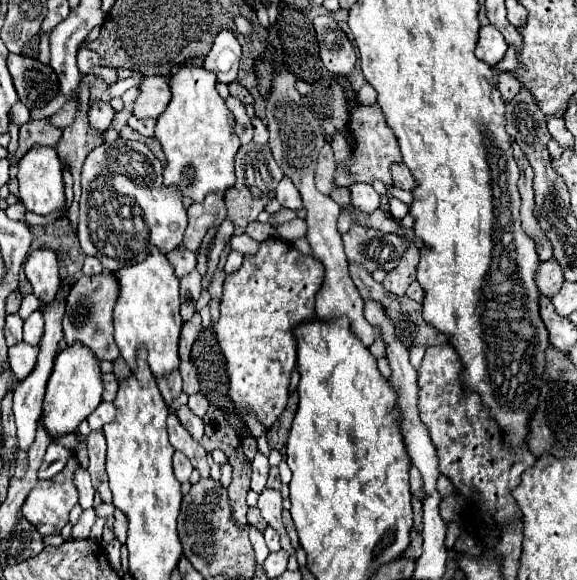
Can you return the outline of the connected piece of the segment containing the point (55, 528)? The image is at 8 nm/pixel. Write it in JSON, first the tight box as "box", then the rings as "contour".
{"box":[21,455,79,537],"contour":[[[71,455],[67,467],[61,473],[49,481],[37,481],[21,507],[21,515],[43,537],[61,533],[69,521],[69,511],[77,505],[77,491],[71,483],[75,469],[79,469],[79,461],[75,455]]]}

